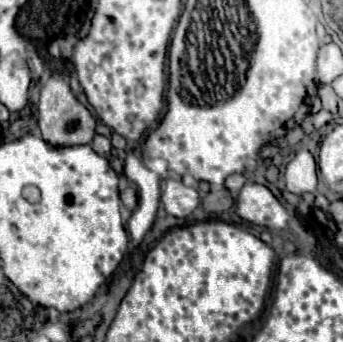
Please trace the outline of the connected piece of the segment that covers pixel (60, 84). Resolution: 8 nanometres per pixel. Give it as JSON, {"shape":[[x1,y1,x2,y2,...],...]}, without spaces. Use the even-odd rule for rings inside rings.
{"shape":[[49,76,41,86,41,96,37,104,37,124,43,138,53,146,75,146,75,144,91,144,95,136,95,118,91,112,75,98,71,86,61,76]]}

